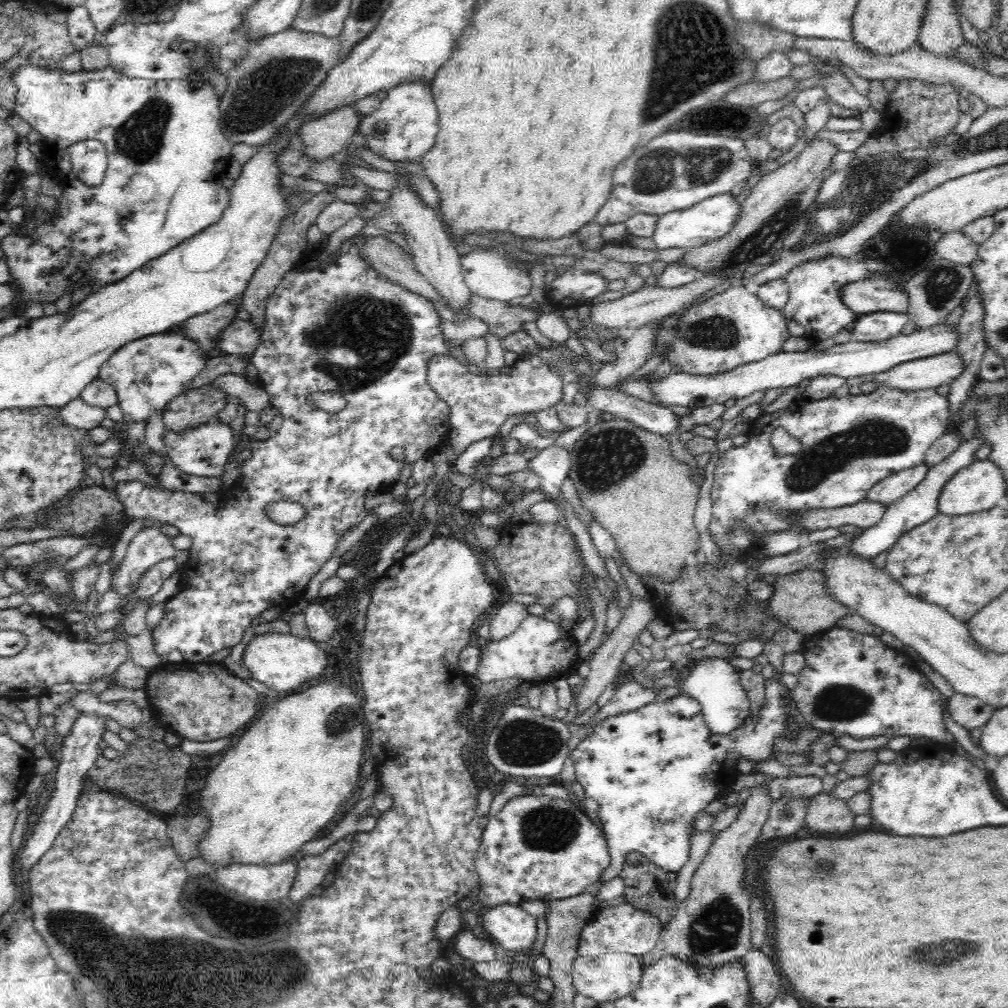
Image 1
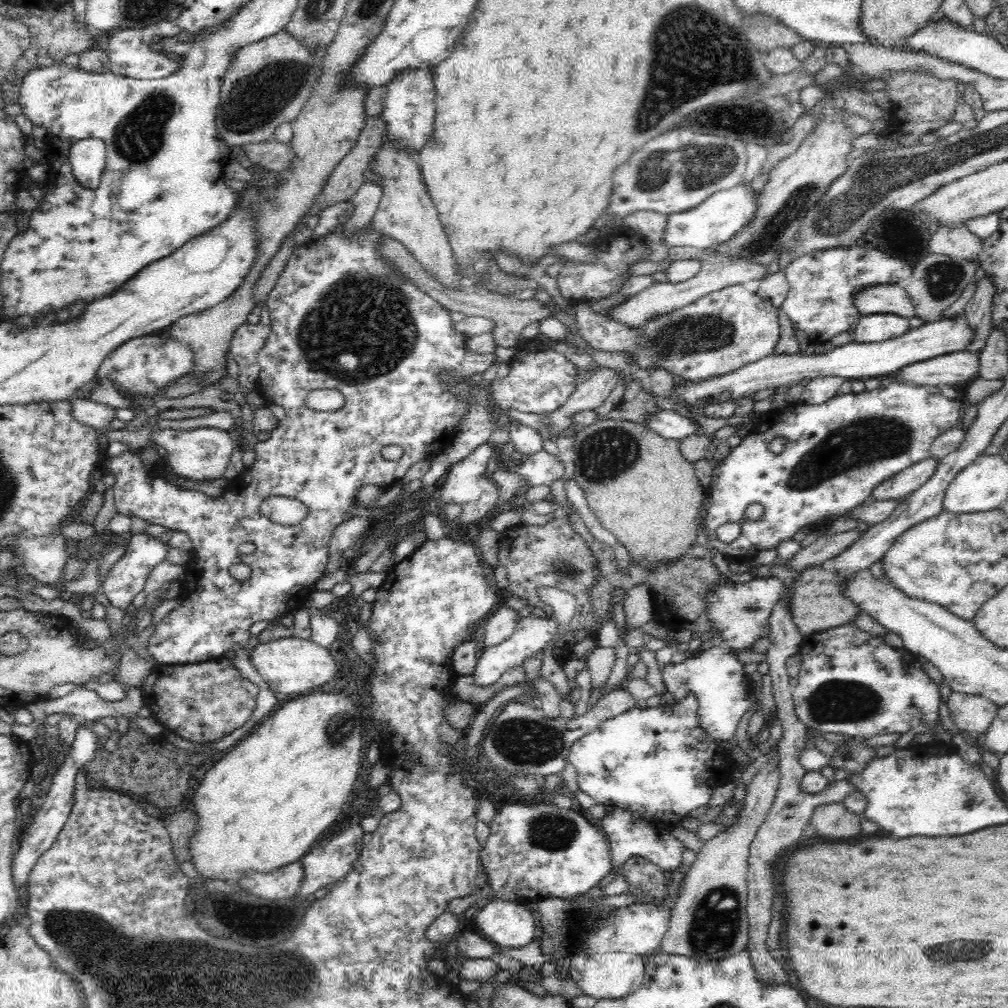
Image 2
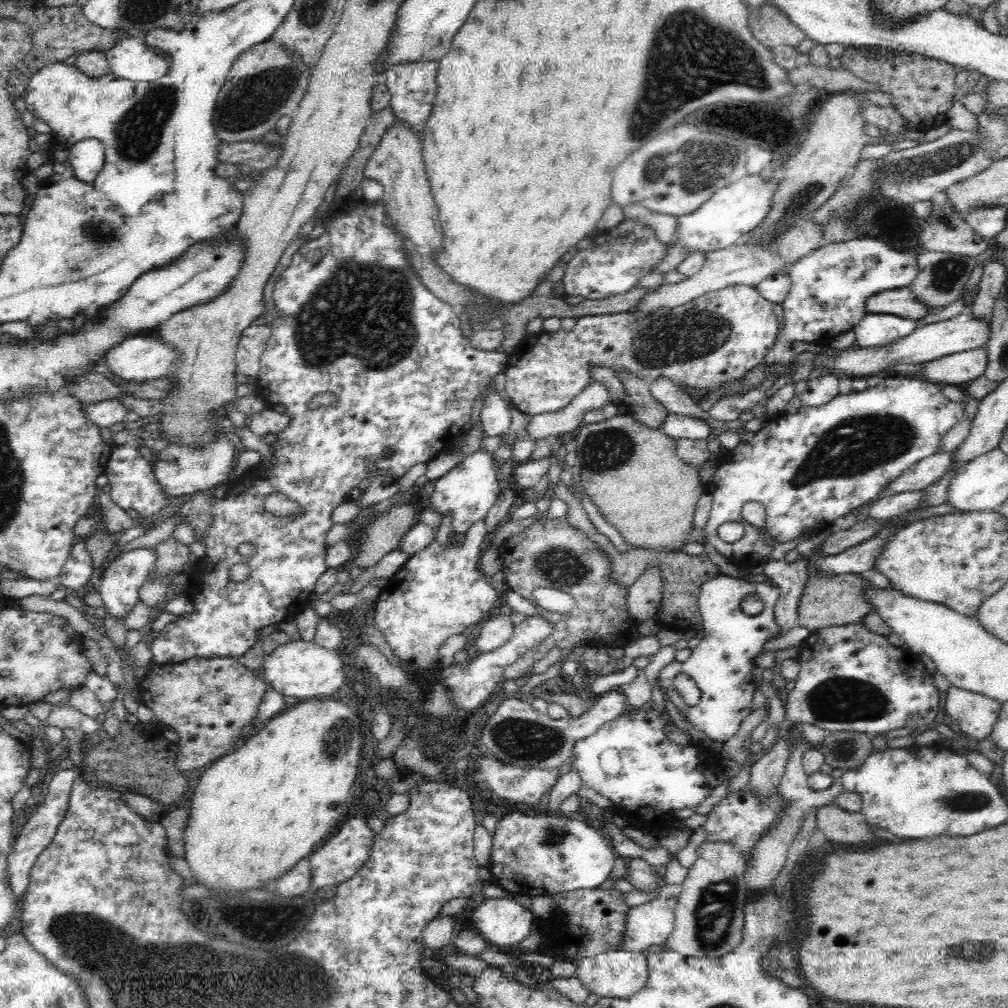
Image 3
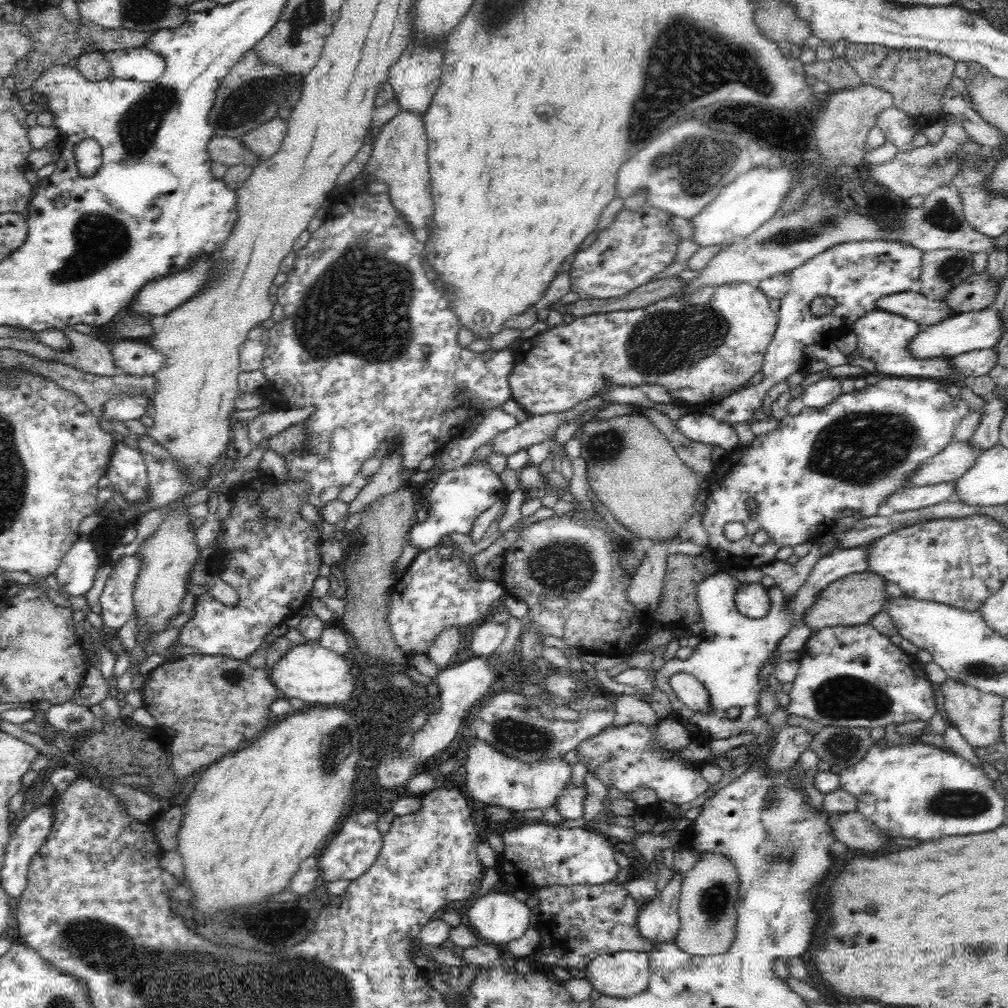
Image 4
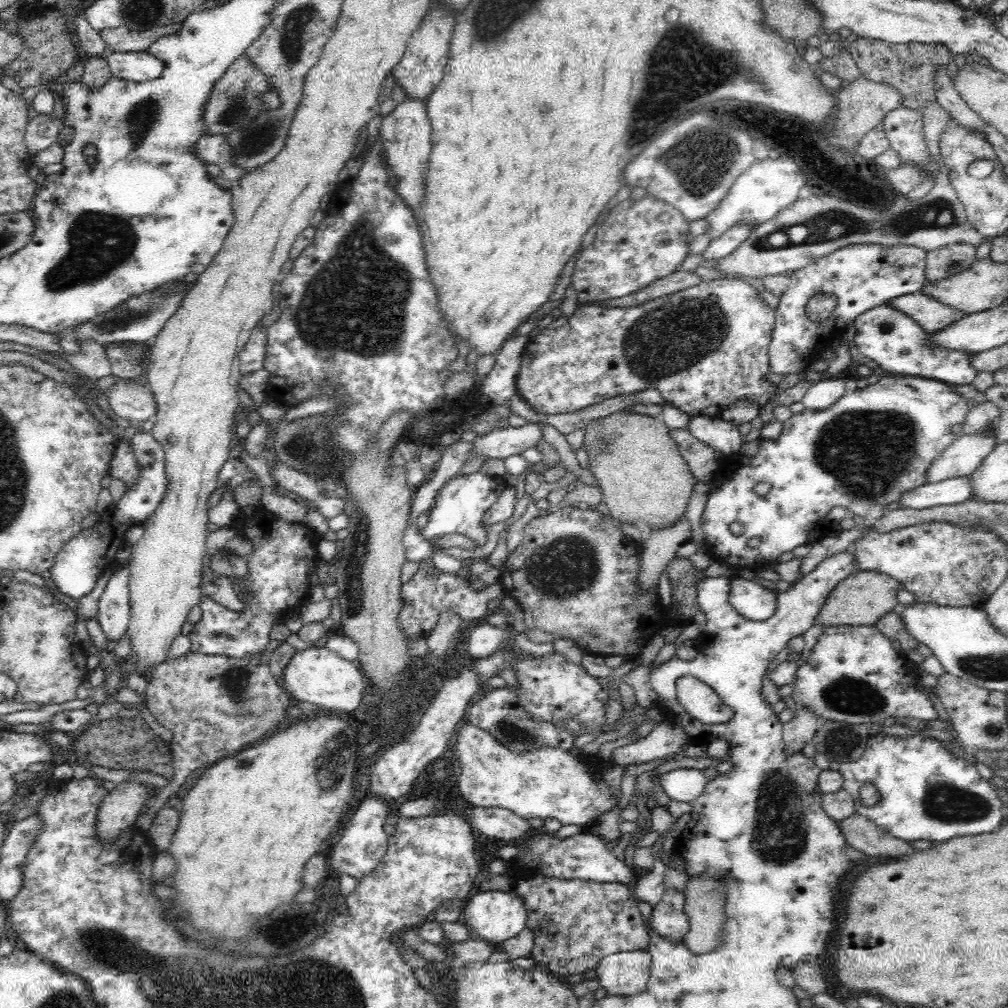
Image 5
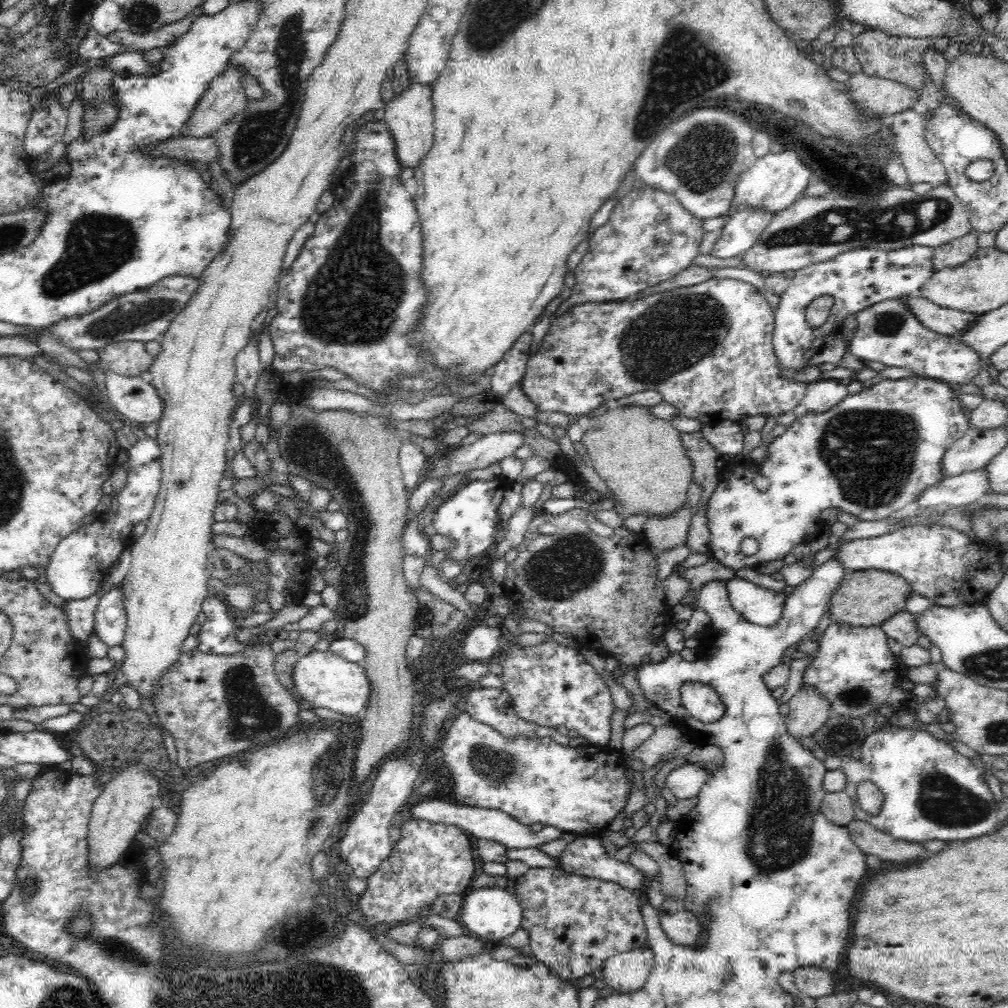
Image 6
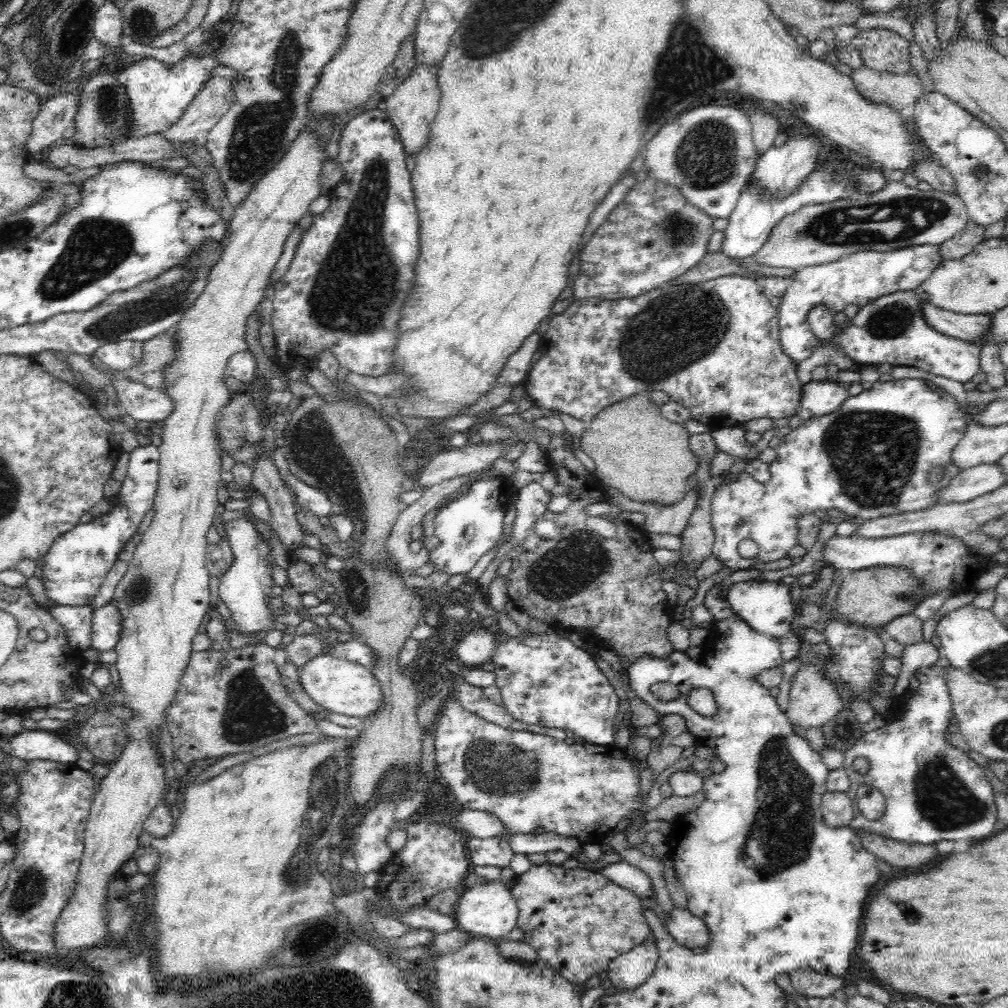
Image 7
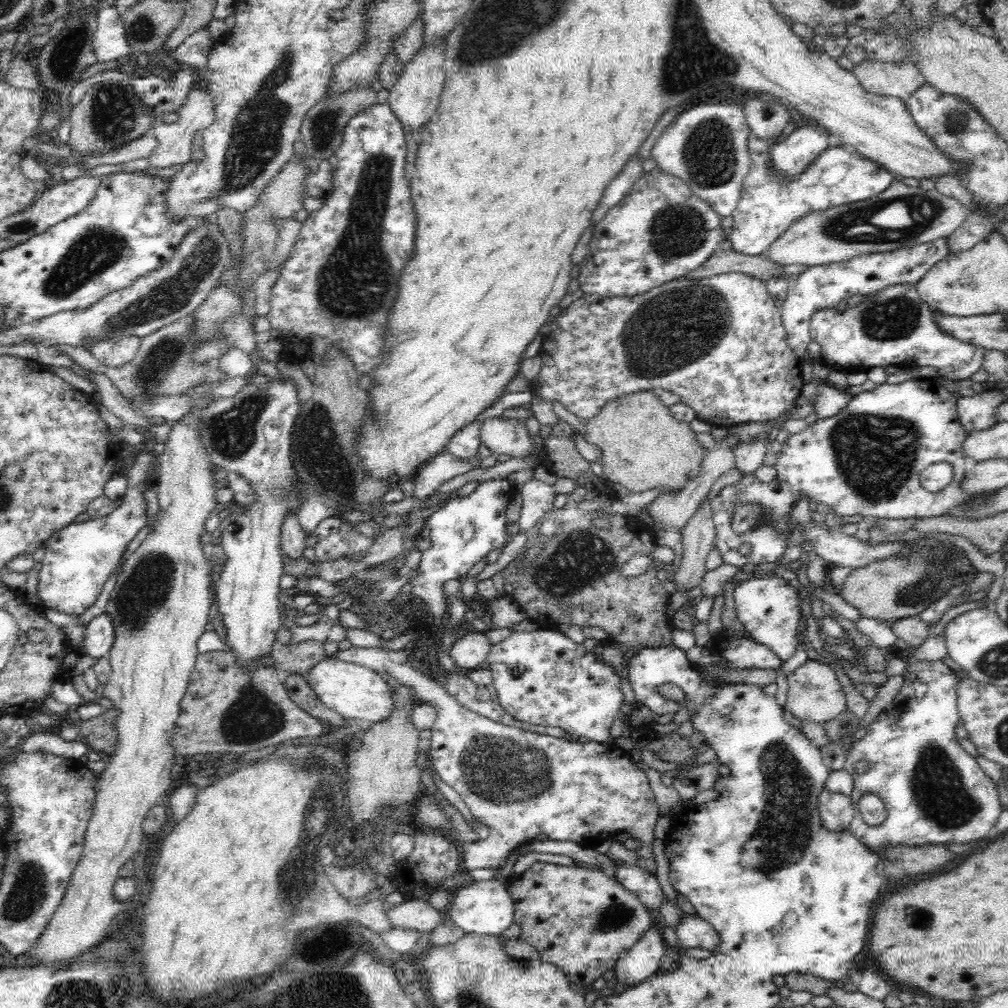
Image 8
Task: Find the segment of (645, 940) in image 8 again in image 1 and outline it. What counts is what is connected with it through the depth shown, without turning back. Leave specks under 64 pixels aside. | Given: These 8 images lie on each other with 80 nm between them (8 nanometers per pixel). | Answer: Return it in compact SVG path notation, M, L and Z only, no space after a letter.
M600 953L577 956L572 965L573 986L576 993L592 998L597 1004L615 1001L636 990L641 982L643 964L641 957L630 953Z

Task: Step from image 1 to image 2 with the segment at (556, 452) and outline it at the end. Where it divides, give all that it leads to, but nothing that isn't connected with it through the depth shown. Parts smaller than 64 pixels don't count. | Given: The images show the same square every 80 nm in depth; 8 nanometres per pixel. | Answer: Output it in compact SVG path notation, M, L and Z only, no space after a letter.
M544 449L524 458L515 470L528 486L551 486L564 476L564 461Z

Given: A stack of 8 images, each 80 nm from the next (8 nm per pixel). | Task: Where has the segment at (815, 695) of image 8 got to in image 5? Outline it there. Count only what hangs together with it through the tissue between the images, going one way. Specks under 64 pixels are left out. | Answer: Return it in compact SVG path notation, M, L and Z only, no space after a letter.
M793 700L787 704L787 707L792 708L796 716L792 721L783 724L782 743L784 743L784 753L793 755L800 753L808 742L813 742L820 720L817 720L814 713L808 713L806 707L796 707Z

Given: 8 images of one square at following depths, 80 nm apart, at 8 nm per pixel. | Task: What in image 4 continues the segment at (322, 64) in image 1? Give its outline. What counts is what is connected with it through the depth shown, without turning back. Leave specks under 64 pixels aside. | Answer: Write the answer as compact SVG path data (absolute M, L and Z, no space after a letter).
M253 48L248 50L229 70L217 90L209 114L209 123L215 136L240 139L241 136L278 117L280 108L292 110L288 102L289 94L294 89L301 92L303 82L304 76L297 76L291 72L287 74L279 64L264 62Z

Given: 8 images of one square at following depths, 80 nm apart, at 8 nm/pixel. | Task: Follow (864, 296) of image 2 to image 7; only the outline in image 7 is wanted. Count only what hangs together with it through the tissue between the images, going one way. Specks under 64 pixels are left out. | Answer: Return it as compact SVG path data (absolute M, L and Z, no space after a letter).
M926 301L920 302L922 317L936 332L977 344L990 328L989 314L958 314Z

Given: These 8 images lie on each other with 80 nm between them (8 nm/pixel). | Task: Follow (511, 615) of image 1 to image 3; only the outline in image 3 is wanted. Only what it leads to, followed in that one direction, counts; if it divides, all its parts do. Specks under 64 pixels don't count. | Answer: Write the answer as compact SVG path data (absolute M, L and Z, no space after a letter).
M500 613L487 618L476 640L478 652L490 652L506 644L512 637L513 628L514 624L508 615Z

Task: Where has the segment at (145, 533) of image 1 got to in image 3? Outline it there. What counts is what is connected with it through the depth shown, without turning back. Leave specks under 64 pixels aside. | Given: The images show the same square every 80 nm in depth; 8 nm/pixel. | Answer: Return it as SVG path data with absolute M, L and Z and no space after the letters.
M136 548L112 559L101 571L97 588L106 605L107 614L126 616L137 609L140 587L147 581L157 554L153 548Z

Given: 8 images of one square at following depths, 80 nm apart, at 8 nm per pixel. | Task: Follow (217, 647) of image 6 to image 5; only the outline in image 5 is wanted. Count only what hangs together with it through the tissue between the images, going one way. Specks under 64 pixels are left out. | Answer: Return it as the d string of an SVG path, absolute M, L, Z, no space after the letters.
M259 504L253 507L253 512L251 511L250 513L245 512L242 508L239 518L236 518L236 522L234 522L234 524L231 525L230 529L228 529L234 535L236 534L237 536L242 536L242 538L246 538L246 540L250 540L250 542L252 543L252 552L246 556L240 556L242 557L242 559L246 559L246 574L244 574L244 576L232 576L231 574L230 576L226 576L228 577L228 579L230 579L230 582L232 582L232 584L238 589L244 606L242 606L242 610L238 610L237 612L230 611L210 598L202 598L200 602L197 603L197 605L200 607L200 610L202 610L201 617L197 622L194 623L194 626L192 626L192 630L188 632L189 640L191 643L189 650L190 652L207 654L208 656L224 655L225 657L236 659L243 659L246 657L257 655L258 653L262 652L262 650L264 650L264 648L268 644L270 630L272 630L274 624L277 624L279 621L284 620L284 618L286 617L292 616L294 613L297 612L301 605L306 603L309 595L309 590L312 587L309 581L310 575L315 572L315 568L320 563L315 551L315 542L317 540L317 537L309 529L307 529L302 522L285 524L278 523L272 512L262 508L262 506L260 506Z

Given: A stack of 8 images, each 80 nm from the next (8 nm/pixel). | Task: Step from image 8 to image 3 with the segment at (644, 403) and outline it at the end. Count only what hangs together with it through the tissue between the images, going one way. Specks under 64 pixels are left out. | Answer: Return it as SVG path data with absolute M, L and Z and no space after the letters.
M616 415L603 422L582 425L575 440L576 464L579 466L583 490L606 522L616 528L630 548L674 552L682 550L692 540L695 509L704 490L698 469L679 457L674 439L628 415Z

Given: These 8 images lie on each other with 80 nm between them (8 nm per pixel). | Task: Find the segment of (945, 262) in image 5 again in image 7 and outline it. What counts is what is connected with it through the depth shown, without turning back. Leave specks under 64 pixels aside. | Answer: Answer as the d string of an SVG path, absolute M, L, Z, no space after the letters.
M968 221L967 225L950 240L939 244L940 262L961 259L970 254L984 238L984 226Z

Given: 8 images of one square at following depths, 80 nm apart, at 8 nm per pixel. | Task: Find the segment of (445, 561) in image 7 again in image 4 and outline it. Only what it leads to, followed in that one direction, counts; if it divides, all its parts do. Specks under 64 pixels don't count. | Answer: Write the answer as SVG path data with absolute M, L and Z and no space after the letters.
M470 458L469 462L464 462L462 466L448 470L434 479L435 484L427 499L429 518L422 522L416 521L407 535L407 542L420 550L428 550L437 546L442 538L452 532L469 534L474 521L506 494L498 473L490 467L486 458L481 460Z

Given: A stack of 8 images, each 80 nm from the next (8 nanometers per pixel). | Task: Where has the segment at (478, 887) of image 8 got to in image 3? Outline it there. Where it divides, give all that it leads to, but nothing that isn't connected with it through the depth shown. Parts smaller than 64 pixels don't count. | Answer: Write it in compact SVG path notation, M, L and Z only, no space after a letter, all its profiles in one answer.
M514 897L485 899L472 916L476 930L492 947L517 946L534 929L534 916L526 901Z

